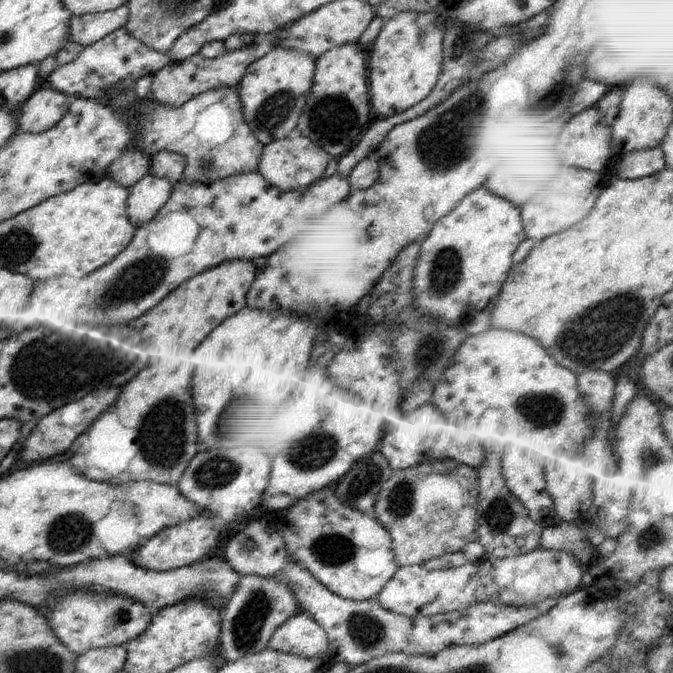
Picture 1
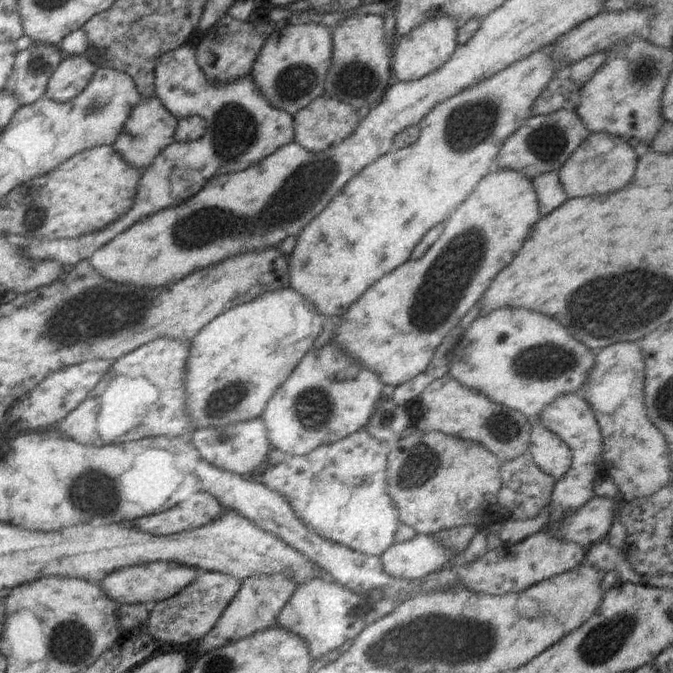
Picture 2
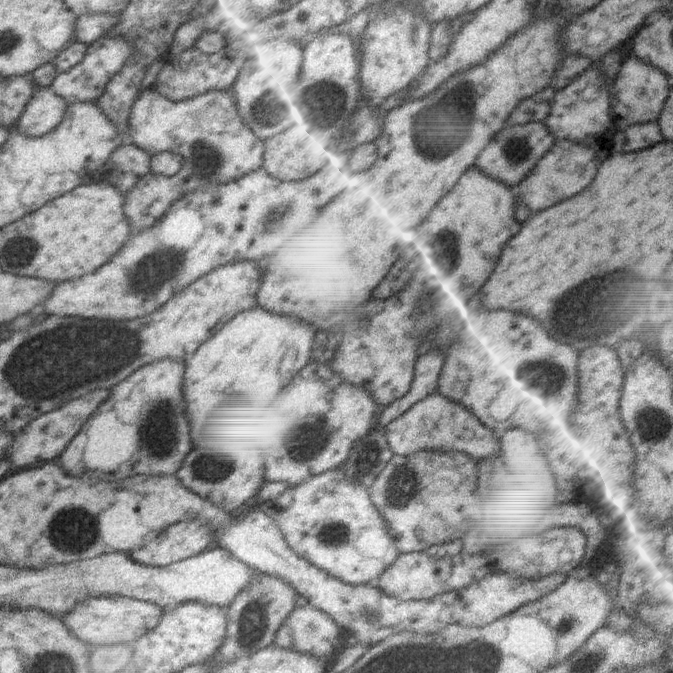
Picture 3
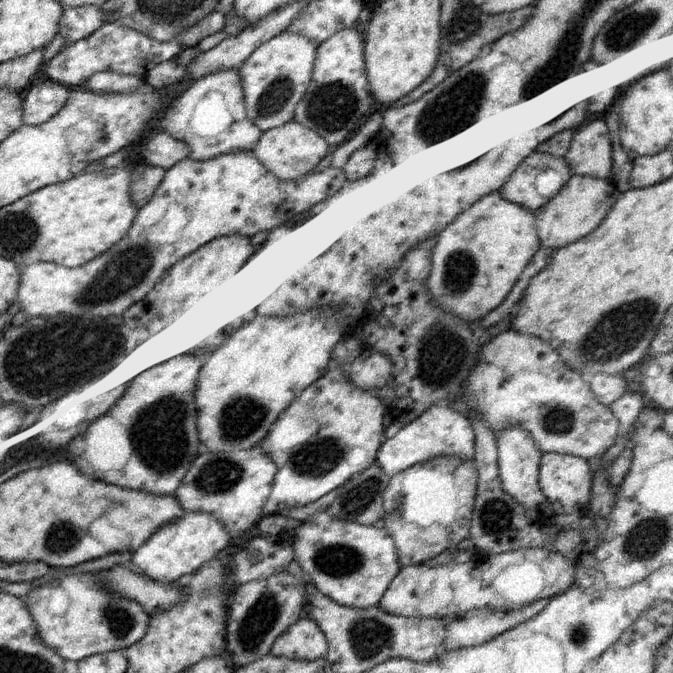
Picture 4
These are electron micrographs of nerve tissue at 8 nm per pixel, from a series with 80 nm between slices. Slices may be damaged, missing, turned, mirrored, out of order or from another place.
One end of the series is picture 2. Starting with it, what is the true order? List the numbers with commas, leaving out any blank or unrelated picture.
2, 3, 1, 4

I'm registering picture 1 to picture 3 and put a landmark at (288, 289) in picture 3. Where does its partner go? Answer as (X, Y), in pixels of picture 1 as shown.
(280, 297)

